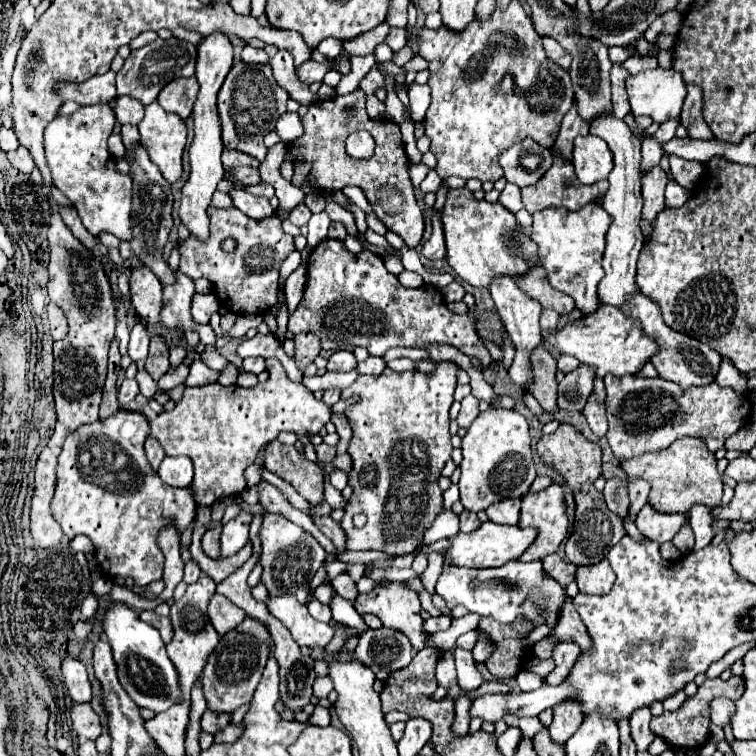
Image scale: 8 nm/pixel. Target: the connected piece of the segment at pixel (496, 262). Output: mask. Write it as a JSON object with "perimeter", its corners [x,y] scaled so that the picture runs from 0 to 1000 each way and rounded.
{"perimeter":[[[616,247],[595,250],[585,295],[590,311],[590,345],[619,377],[646,382],[648,372],[659,364],[688,366],[714,351],[712,324],[701,316],[696,303],[685,298],[680,282],[661,271],[661,266],[632,266]]]}

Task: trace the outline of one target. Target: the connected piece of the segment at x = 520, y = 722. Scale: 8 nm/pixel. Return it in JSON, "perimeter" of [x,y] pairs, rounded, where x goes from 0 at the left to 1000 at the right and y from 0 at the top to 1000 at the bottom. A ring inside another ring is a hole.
{"perimeter":[[[669,946],[669,948],[667,948],[667,954],[669,954],[672,959],[685,959],[696,975],[706,972],[706,970],[709,970],[709,964],[720,964],[720,959],[712,954],[712,948],[698,948],[698,951],[693,951],[693,948]]]}

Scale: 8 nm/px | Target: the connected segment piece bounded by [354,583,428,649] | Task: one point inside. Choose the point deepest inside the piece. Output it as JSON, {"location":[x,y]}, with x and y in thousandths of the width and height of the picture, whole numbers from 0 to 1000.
{"location":[522,800]}

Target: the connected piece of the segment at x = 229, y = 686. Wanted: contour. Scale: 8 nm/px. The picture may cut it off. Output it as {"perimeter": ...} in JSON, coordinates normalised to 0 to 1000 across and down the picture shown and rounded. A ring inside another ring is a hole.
{"perimeter":[[[307,832],[299,840],[294,840],[286,858],[275,866],[272,882],[265,896],[270,906],[270,922],[275,927],[275,938],[286,943],[307,943],[317,933],[333,927],[336,911],[344,903],[354,866],[357,866],[357,851],[349,851],[331,837],[317,837]]]}

